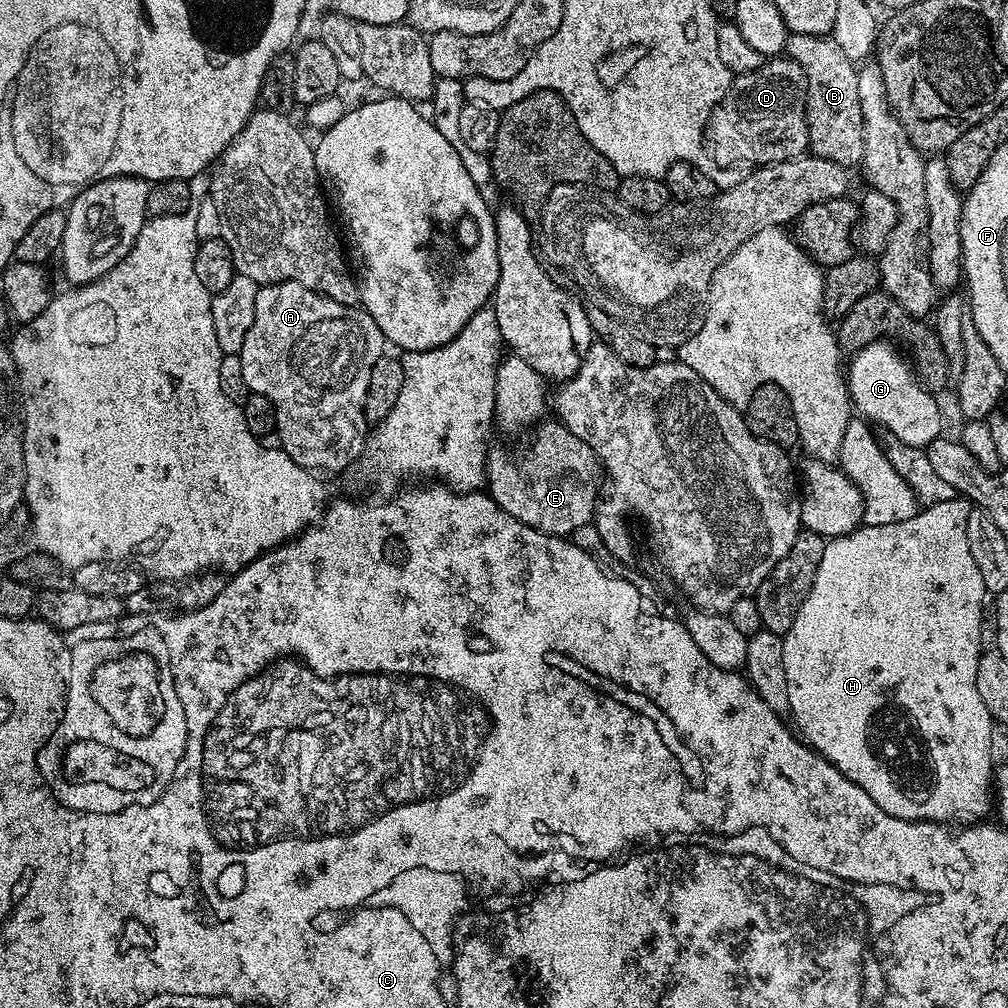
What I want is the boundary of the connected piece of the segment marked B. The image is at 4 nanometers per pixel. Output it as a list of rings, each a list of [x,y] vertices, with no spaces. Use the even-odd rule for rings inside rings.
[[[810,34],[789,35],[784,47],[787,59],[802,66],[802,74],[806,74],[808,83],[808,146],[811,155],[826,158],[830,162],[838,162],[843,168],[855,169],[864,158],[864,119],[862,118],[862,102],[858,102],[857,65],[846,54],[842,54],[842,46],[833,40],[831,35],[811,36]]]

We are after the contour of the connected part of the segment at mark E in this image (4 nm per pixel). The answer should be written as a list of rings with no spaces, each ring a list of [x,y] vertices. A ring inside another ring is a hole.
[[[559,419],[541,420],[532,434],[532,444],[513,452],[508,448],[489,447],[486,491],[510,518],[518,518],[518,522],[547,536],[571,537],[578,526],[593,523],[596,502],[601,495],[601,461],[596,459],[594,450],[590,450],[582,438],[570,434]]]

